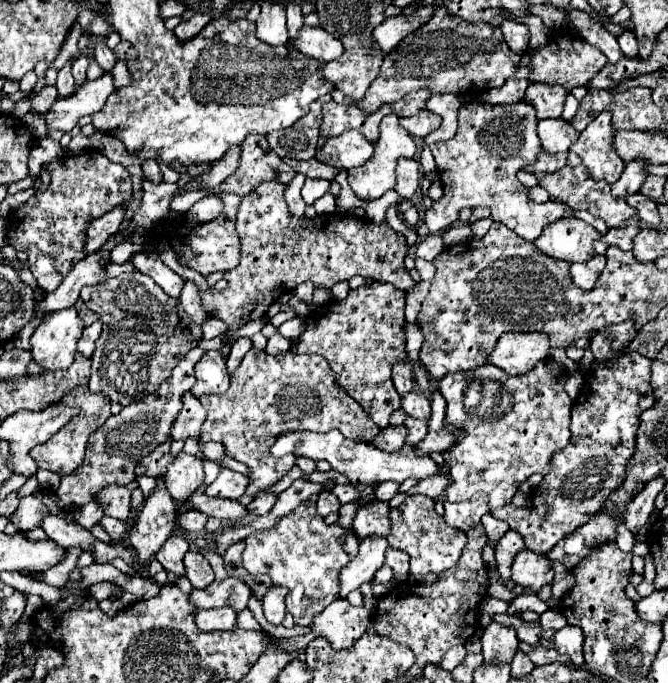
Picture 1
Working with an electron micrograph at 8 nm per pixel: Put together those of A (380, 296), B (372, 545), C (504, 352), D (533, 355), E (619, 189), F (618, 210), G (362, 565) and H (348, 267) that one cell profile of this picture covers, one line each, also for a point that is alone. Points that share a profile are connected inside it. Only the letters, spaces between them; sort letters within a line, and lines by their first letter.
A
B G
C D
E
F
H

